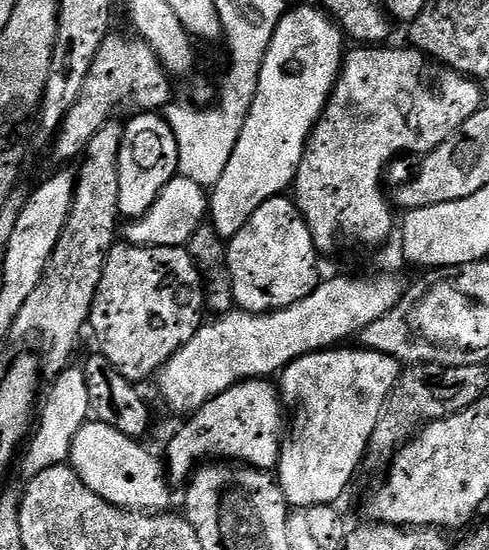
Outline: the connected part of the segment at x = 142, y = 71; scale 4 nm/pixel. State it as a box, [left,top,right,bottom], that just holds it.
[54,34,172,161]

